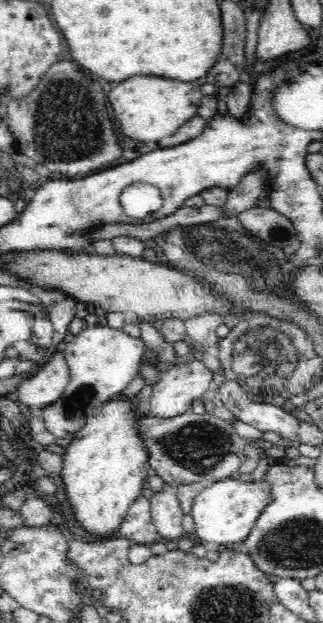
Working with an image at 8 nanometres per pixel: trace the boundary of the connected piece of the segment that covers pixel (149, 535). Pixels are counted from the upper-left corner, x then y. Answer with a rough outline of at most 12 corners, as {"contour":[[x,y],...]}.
{"contour":[[148,493],[138,496],[116,538],[132,544],[159,541]]}

